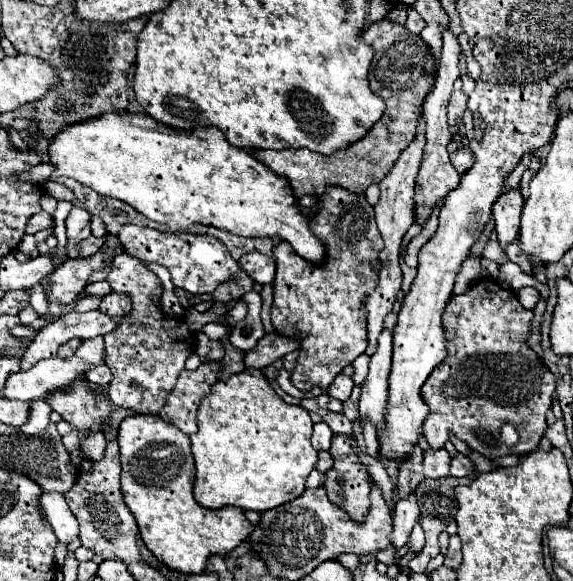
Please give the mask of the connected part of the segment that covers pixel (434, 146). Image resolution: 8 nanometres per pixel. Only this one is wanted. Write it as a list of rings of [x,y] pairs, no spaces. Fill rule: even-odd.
[[[446,25],[444,27],[444,49],[442,49],[442,57],[440,57],[440,65],[438,65],[438,73],[436,73],[436,85],[424,101],[426,145],[424,145],[424,159],[422,159],[420,173],[418,173],[418,183],[416,183],[416,221],[422,223],[422,225],[428,221],[434,203],[444,199],[446,193],[450,193],[452,189],[456,189],[460,185],[460,173],[456,169],[452,169],[450,159],[448,159],[448,151],[446,151],[446,145],[452,137],[450,129],[448,129],[448,121],[446,121],[446,107],[450,103],[452,85],[460,77],[460,67],[458,67],[460,53],[462,53],[462,49],[460,49],[458,37],[452,35],[448,25]]]

